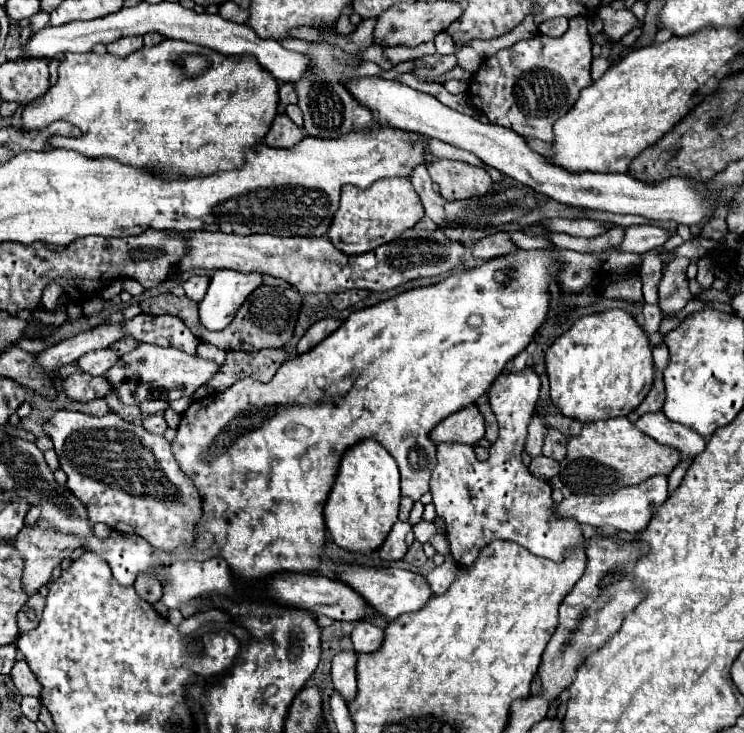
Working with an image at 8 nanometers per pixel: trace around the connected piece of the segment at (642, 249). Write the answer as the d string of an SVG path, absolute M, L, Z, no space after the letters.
M633 225L633 227L627 227L625 239L617 247L617 251L643 255L643 253L647 253L647 251L651 251L655 247L663 247L663 243L669 237L671 237L671 233L667 229L651 227L651 225Z

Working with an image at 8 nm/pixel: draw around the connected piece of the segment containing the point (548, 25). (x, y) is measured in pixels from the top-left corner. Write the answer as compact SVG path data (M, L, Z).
M555 17L549 21L543 21L543 25L539 25L539 31L547 37L561 37L569 27L569 19L565 17Z

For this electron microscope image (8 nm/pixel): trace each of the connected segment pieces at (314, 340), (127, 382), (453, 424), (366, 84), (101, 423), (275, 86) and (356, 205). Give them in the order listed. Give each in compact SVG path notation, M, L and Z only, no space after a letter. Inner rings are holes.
M327 317L327 319L317 321L315 325L309 327L309 331L297 343L297 353L307 353L309 349L313 349L317 343L321 343L333 331L337 331L339 325L341 325L341 319L335 319L335 317Z
M139 345L137 349L119 357L115 367L107 371L107 379L113 385L113 391L125 405L163 399L175 401L179 397L191 397L201 385L209 383L209 379L219 371L219 365L209 359L201 359L199 355L187 355L173 347L159 345Z
M469 405L449 417L445 417L433 431L433 443L467 443L477 445L479 439L485 435L485 421L483 415L475 405Z
M363 77L359 81L349 81L347 89L369 109L377 115L377 121L381 125L399 127L403 131L421 133L427 137L435 137L439 141L445 141L449 145L455 145L459 149L475 153L485 165L495 167L503 175L535 189L537 193L543 193L545 197L559 201L563 205L571 207L583 207L583 209L595 209L595 211L609 211L609 213L621 213L621 215L641 215L647 219L673 219L681 225L695 225L703 217L707 217L711 211L715 215L725 215L727 205L717 209L717 199L705 197L699 193L699 185L693 181L687 181L683 177L671 177L661 183L643 183L627 173L591 173L585 171L583 175L573 175L571 171L543 159L543 155L529 149L527 141L517 135L511 129L493 125L493 123L481 123L473 117L467 117L459 111L453 111L439 103L435 97L415 91L399 81L387 81L377 77Z
M57 411L47 423L45 433L51 437L61 469L67 473L67 489L87 505L89 521L107 523L113 531L133 533L159 549L175 549L181 543L195 543L195 523L201 517L201 499L193 483L183 475L171 453L171 443L163 435L153 435L141 425L123 421L115 413L91 417L81 411Z
M163 39L159 45L153 45L153 47L141 47L139 51L127 55L127 57L115 57L111 53L105 53L105 55L97 55L93 51L89 53L65 53L59 61L59 81L55 87L51 87L43 97L39 97L37 101L29 103L23 111L23 129L33 129L33 127L47 127L51 125L53 121L67 121L75 127L79 127L83 131L81 137L62 137L54 136L49 139L49 144L52 148L64 148L75 149L87 157L111 157L111 159L117 159L119 163L125 163L125 165L143 165L143 167L149 167L153 171L161 171L165 177L179 177L181 173L185 173L187 177L193 177L193 175L209 175L217 169L239 169L245 165L245 151L251 149L255 143L259 143L275 115L277 115L277 101L279 101L279 83L275 81L273 75L269 75L269 71L263 71L263 67L259 65L259 61L255 59L255 55L223 55L223 53L217 53L217 51L211 51L207 47L195 47L193 43L183 43L183 41L173 41L173 39ZM193 55L201 55L201 71L191 71L187 61L193 57Z
M381 179L369 189L345 185L341 191L341 207L333 217L327 237L347 255L363 255L397 239L403 231L415 227L423 215L421 199L409 179Z

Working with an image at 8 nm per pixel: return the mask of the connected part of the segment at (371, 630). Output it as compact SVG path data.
M359 621L351 631L351 641L357 653L373 653L383 645L385 633L369 621Z

